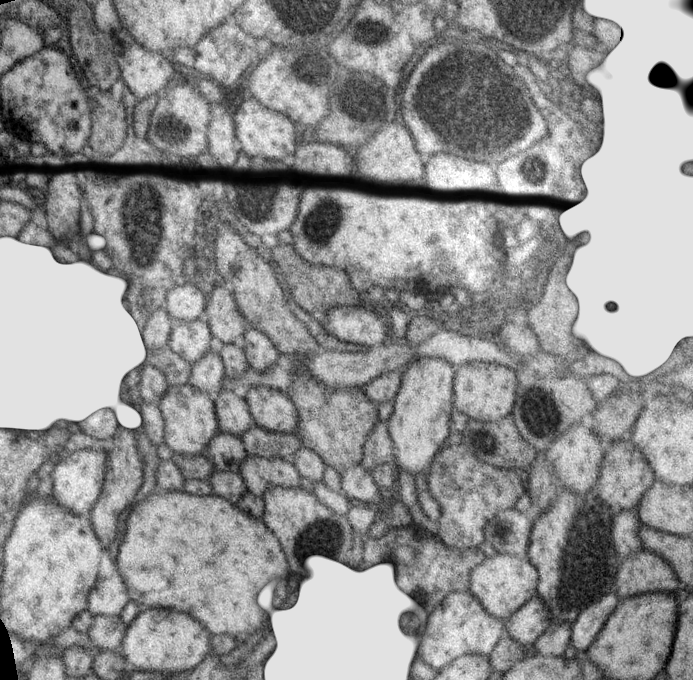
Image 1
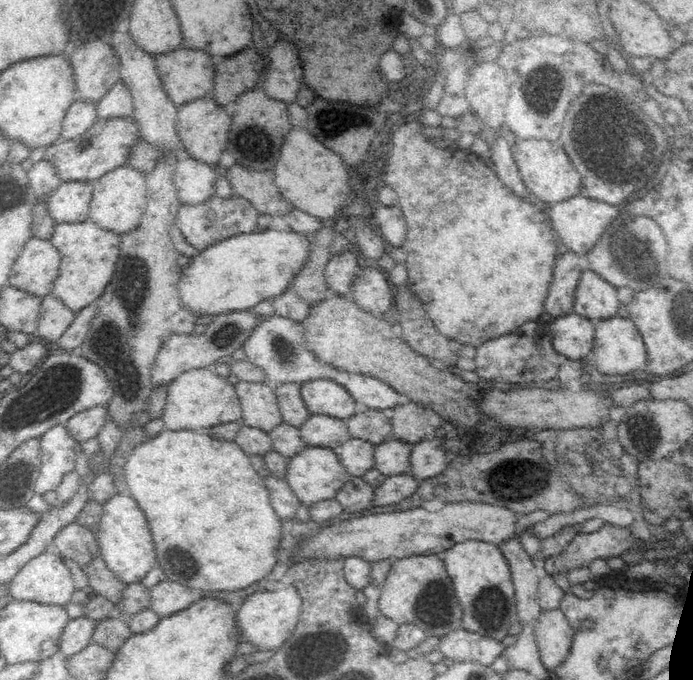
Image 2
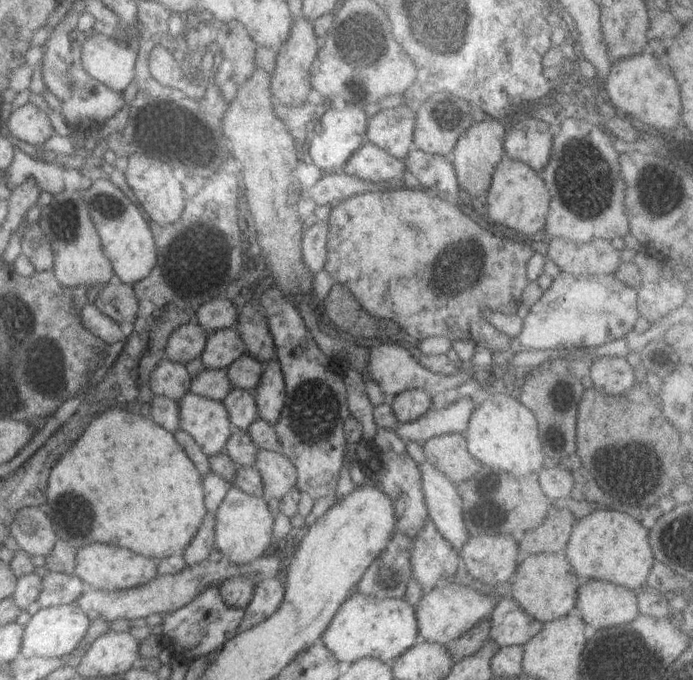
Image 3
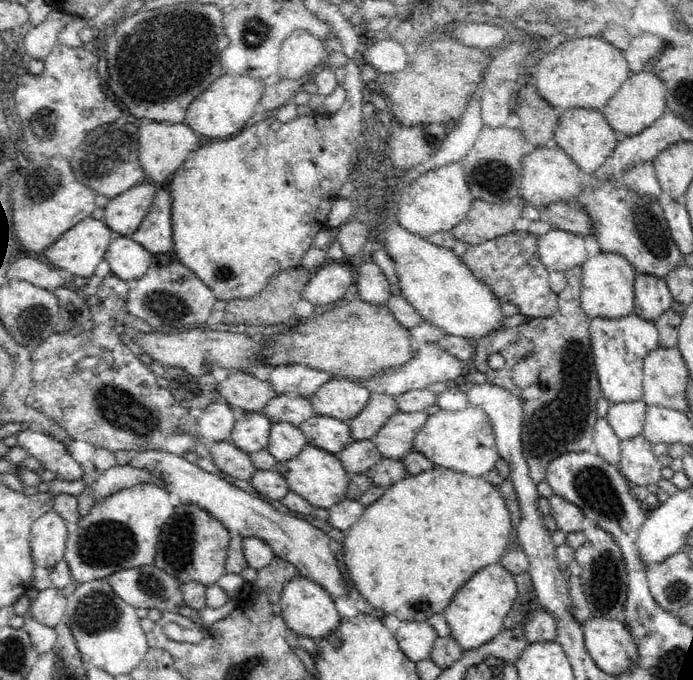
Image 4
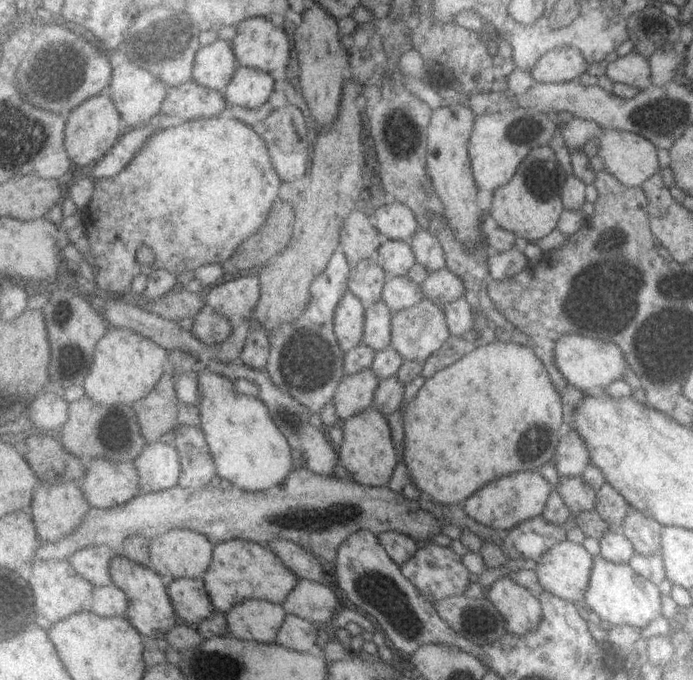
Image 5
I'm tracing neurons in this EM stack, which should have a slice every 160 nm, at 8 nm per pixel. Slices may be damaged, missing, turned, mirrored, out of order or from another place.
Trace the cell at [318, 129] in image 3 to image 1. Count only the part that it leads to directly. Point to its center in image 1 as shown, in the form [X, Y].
[260, 130]

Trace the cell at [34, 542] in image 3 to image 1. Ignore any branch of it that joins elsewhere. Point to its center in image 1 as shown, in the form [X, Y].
[111, 596]

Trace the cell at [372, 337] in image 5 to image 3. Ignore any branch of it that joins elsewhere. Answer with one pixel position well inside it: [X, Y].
[240, 404]

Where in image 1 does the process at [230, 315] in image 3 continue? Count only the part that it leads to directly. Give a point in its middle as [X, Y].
[185, 302]

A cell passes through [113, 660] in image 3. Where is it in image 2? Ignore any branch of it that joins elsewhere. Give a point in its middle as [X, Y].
[0, 533]

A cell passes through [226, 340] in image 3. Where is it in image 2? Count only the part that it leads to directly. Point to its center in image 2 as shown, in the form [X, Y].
[392, 457]

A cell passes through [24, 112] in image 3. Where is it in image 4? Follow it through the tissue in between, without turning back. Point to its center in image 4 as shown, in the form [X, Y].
[49, 535]

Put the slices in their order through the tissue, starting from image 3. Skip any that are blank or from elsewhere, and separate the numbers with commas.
3, 5, 2, 4, 1

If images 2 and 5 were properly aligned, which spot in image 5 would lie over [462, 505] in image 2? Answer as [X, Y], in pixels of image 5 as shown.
[436, 170]

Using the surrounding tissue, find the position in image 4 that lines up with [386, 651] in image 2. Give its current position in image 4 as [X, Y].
[199, 617]

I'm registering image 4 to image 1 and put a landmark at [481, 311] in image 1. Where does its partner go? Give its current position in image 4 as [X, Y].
[369, 167]

